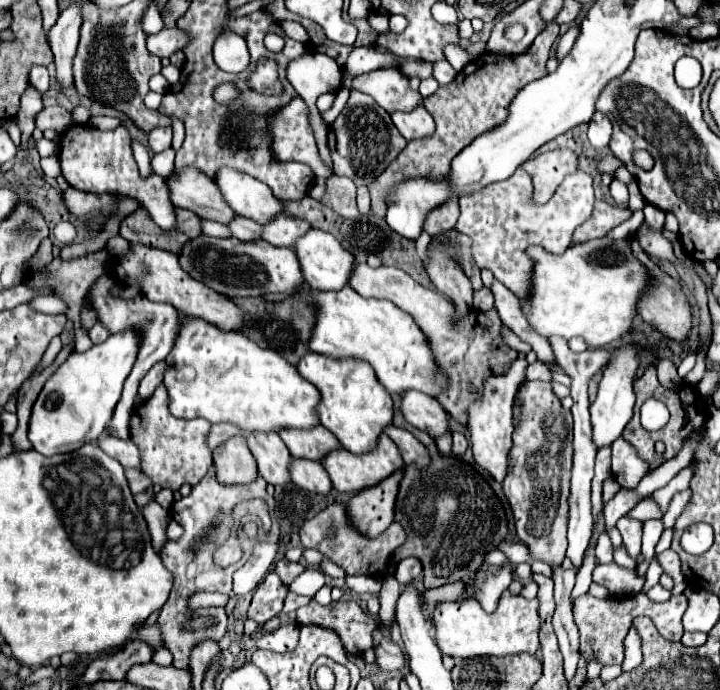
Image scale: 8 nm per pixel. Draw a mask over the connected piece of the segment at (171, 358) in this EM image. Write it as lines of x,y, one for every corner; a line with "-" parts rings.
181,315
181,331
173,351
167,355
167,371
163,383
171,397
169,409
179,419
203,417
209,423
237,425
239,429
245,429
245,433
271,433
289,427
307,429
319,425
319,389
303,379
295,365
291,365
273,349
261,349
243,333
223,333
215,325
187,315

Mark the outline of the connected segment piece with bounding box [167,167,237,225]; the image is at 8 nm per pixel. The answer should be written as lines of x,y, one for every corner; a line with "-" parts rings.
185,167
181,171
175,171
167,179
167,185
171,191
173,205
189,209
201,219
229,225
237,217
237,213
231,207
227,207
227,201
223,201
223,195
219,193
215,181
199,169

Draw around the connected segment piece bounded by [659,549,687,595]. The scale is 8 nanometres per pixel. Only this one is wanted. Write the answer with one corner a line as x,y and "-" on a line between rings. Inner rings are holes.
667,549
659,555
659,563
663,567
663,571
670,575
674,581
672,595
679,595
684,592
687,587
685,577
681,571
681,562
679,555
673,549

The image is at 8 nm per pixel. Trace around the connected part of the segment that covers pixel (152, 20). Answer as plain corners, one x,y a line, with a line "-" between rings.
155,3
149,5
149,9
147,9
147,13
145,13
143,19
145,19
145,21
143,21
143,29
145,29
149,35
159,33
159,31
165,27
165,25
163,25
163,19
161,19
157,7
155,7

